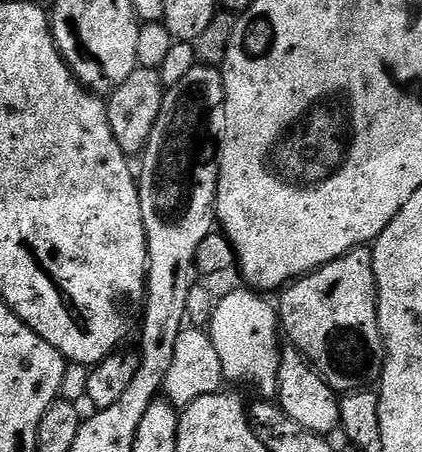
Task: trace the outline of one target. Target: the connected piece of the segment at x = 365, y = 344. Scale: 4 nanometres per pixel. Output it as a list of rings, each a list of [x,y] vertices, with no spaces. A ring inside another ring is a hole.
[[[365,246],[350,250],[334,262],[316,268],[307,276],[292,281],[279,293],[279,327],[288,335],[287,343],[308,360],[337,394],[368,390],[379,381],[384,369],[384,339],[380,333],[376,309],[376,275],[372,269],[372,249]]]

